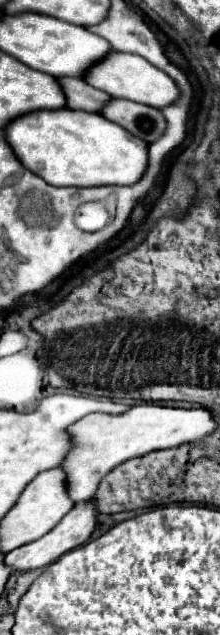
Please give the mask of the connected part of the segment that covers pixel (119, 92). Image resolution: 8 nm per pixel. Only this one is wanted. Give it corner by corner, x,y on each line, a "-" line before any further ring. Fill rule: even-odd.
117,50
107,52
97,64
93,64
85,72
83,80
87,84
91,84
93,88
107,92
113,98
125,98
125,100
133,100
133,102
141,102
141,104
151,104
153,108
163,108
163,104
169,104
179,96
177,84
165,72
161,72
159,68
149,64
143,56
117,52

